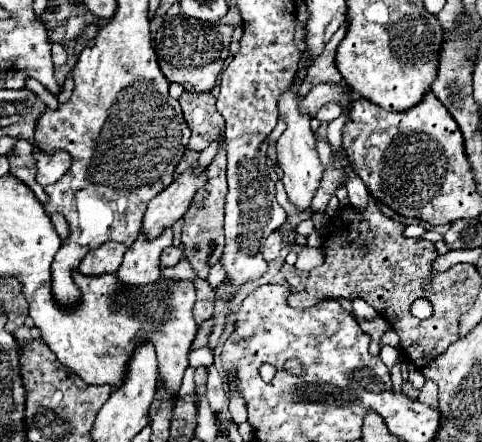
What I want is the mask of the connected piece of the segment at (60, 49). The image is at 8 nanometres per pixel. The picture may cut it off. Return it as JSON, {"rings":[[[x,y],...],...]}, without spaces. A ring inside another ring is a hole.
{"rings":[[[55,42],[53,48],[51,48],[51,56],[53,56],[55,68],[61,68],[67,62],[67,50],[65,50],[65,46],[59,44],[59,42]]]}

